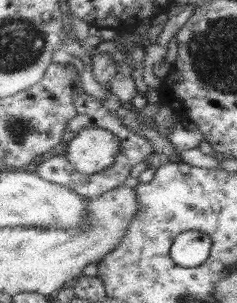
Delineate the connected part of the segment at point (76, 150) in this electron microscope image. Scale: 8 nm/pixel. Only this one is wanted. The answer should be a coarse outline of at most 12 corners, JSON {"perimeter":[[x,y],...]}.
{"perimeter":[[85,128],[64,147],[84,174],[116,162],[122,141],[107,128]]}

